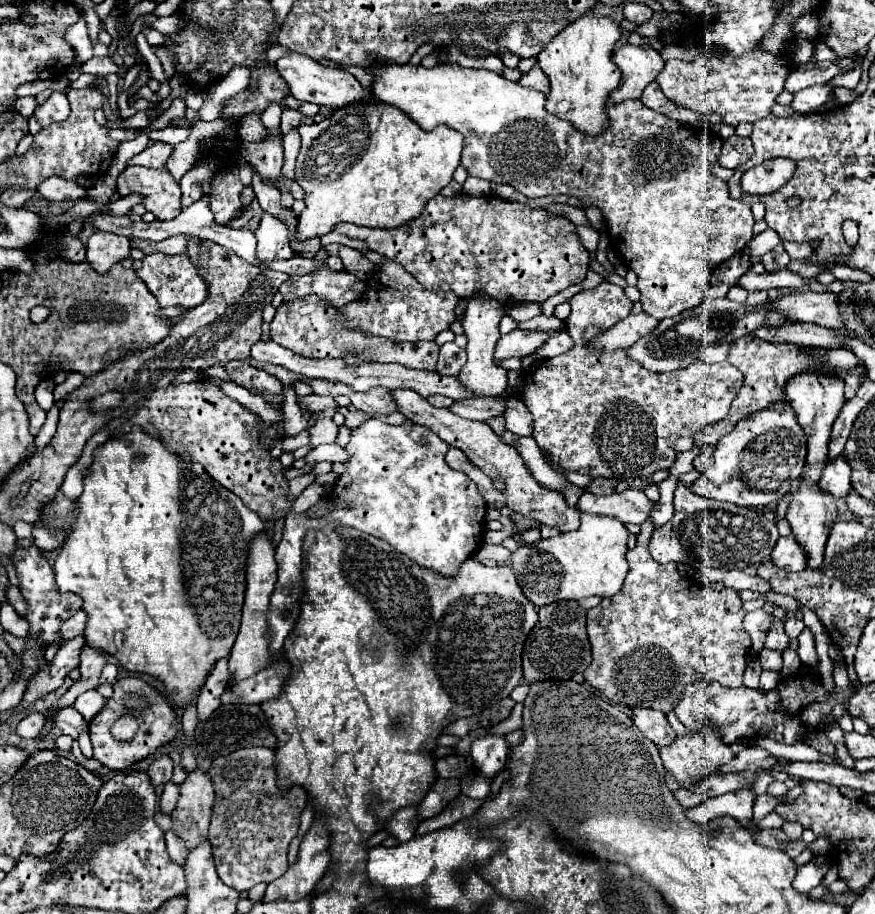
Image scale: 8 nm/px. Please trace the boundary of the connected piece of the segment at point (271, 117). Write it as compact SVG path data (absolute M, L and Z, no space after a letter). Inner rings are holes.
M271 103L262 114L261 120L269 135L275 135L280 129L282 110L279 104Z

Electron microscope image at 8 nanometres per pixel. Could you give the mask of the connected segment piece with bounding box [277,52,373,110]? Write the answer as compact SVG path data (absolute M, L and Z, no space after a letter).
M289 52L289 56L281 58L277 62L281 76L287 80L291 94L301 100L301 102L313 102L319 106L329 106L329 108L345 108L349 104L355 104L359 100L367 100L371 102L371 92L367 88L363 88L357 78L353 78L349 72L341 70L341 68L327 68L317 64L313 58L297 54L297 52Z

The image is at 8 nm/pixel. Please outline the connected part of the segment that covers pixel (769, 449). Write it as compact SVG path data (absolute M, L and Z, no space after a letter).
M777 402L771 408L759 412L759 416L751 416L751 420L741 420L727 436L723 436L717 442L717 450L713 454L715 462L711 468L707 468L693 484L691 490L699 496L711 498L711 500L725 500L725 502L733 502L737 506L745 506L745 508L761 508L761 506L769 506L779 502L789 490L791 490L791 482L795 478L801 476L801 468L805 464L805 456L807 456L807 442L803 436L803 430L799 428L795 414L791 412L791 406L787 402Z

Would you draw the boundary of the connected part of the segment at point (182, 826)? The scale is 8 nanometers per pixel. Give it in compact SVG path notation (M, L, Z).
M195 770L181 784L181 796L171 814L171 830L185 842L187 850L207 840L207 828L215 804L215 792L209 774Z

